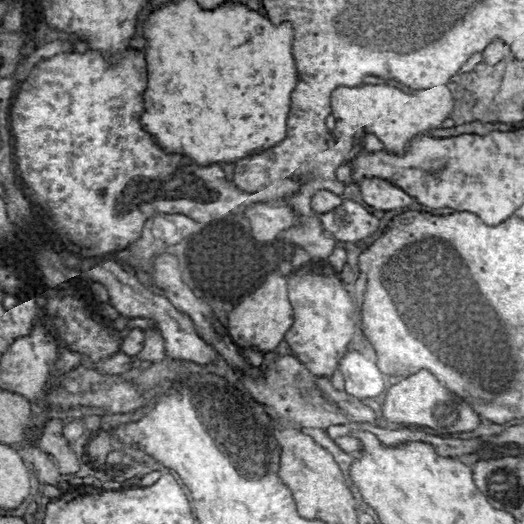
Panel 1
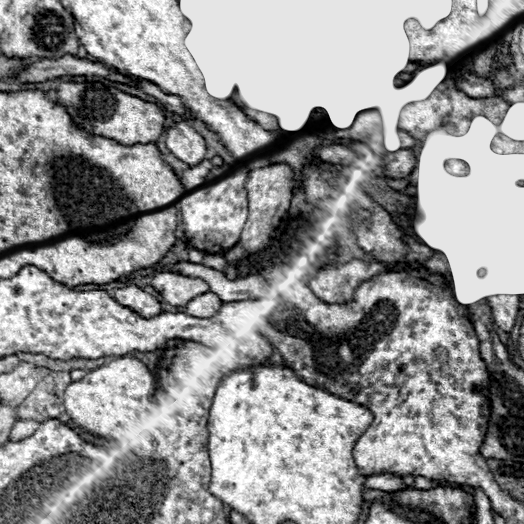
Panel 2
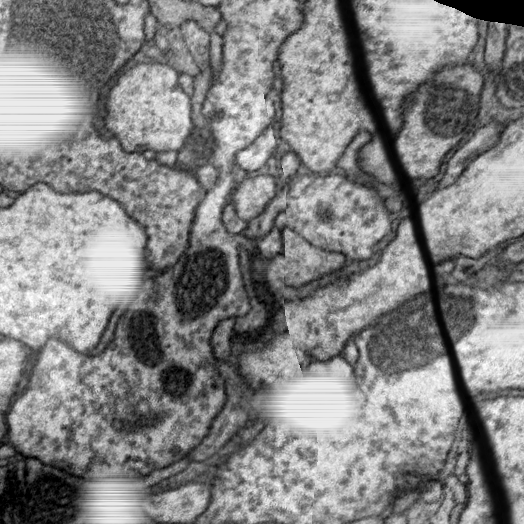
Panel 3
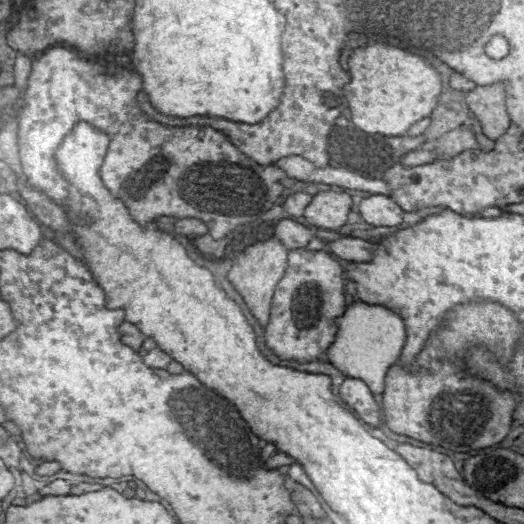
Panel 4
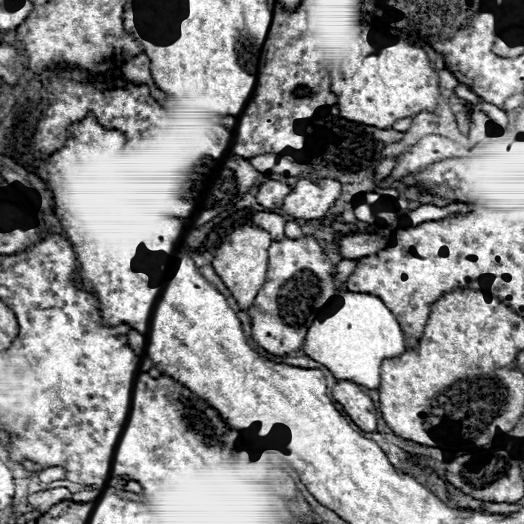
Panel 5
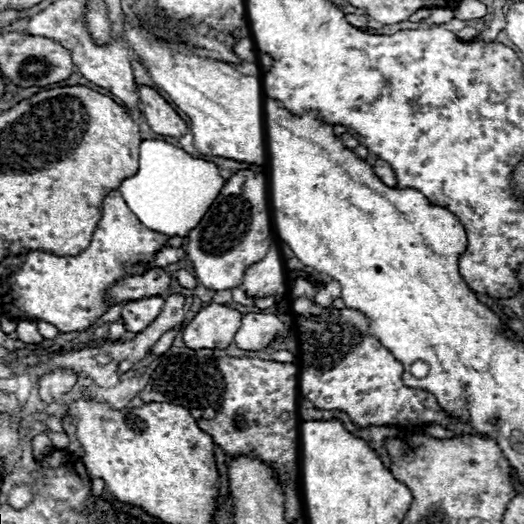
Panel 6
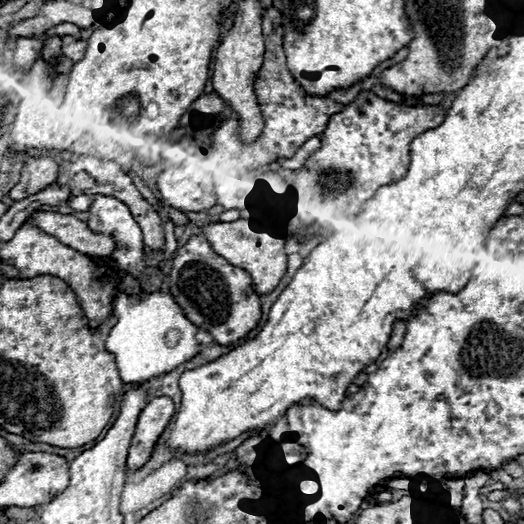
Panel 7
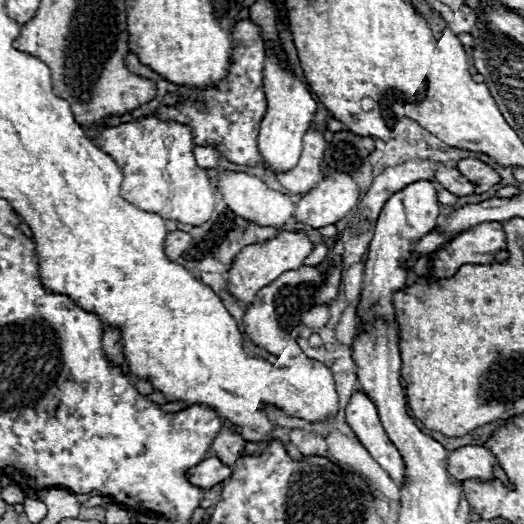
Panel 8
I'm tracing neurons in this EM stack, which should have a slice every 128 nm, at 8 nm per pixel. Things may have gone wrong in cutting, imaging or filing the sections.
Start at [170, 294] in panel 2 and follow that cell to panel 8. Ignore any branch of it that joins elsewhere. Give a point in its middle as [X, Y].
[330, 201]

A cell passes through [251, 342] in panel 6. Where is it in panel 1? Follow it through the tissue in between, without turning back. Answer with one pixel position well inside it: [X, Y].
[324, 200]

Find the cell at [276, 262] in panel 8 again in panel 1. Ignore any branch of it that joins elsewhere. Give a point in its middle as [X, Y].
[262, 321]

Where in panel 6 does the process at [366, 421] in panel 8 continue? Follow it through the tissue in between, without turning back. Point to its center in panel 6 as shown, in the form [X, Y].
[164, 120]

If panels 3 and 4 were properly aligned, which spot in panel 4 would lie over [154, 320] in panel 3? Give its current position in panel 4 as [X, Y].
[188, 159]

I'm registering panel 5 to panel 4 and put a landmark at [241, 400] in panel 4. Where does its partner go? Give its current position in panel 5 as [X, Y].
[230, 396]

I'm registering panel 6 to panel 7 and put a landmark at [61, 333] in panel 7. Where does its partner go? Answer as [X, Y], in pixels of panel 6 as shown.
[79, 199]

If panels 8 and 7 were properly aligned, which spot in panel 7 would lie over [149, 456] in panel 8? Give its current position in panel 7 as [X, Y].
[359, 437]

